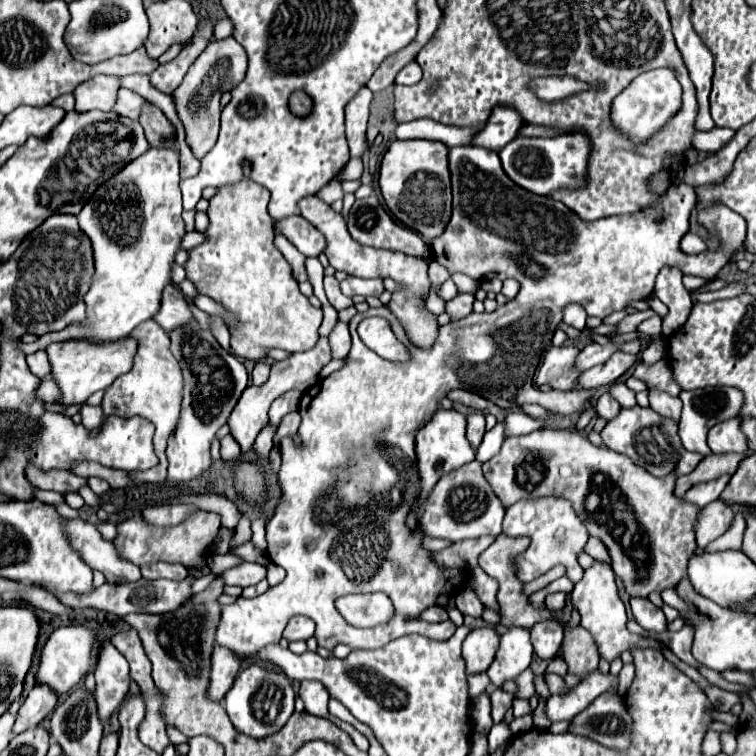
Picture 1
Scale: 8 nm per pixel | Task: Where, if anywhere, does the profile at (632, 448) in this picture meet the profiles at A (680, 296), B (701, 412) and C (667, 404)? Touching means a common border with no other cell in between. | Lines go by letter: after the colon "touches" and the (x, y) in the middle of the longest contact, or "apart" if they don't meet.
A: apart
B: touches (679, 436)
C: touches (662, 416)

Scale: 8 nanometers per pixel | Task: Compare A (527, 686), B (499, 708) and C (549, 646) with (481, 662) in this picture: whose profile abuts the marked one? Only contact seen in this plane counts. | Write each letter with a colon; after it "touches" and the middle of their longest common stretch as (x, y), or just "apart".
A: apart
B: apart
C: apart

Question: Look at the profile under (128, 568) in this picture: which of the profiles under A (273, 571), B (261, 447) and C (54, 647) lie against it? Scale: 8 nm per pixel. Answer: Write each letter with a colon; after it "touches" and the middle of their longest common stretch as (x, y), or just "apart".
A: apart
B: apart
C: apart

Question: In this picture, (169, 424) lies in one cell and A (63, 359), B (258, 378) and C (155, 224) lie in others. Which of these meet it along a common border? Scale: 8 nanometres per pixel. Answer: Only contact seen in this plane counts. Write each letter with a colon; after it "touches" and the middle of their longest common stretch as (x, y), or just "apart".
A: touches (132, 361)
B: apart
C: touches (141, 323)

